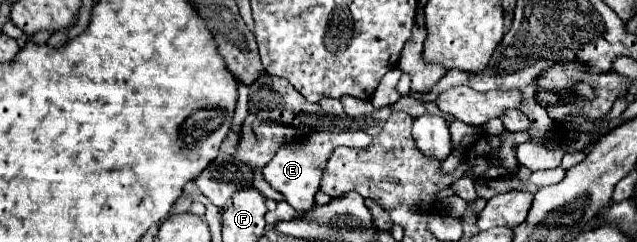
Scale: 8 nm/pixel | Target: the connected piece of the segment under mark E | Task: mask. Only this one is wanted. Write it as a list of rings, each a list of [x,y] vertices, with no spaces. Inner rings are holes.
[[[303,132],[295,142],[279,146],[275,158],[271,158],[271,162],[267,162],[267,166],[263,168],[263,176],[275,190],[285,196],[287,204],[291,204],[297,212],[305,214],[307,210],[311,210],[311,206],[315,206],[315,194],[319,192],[321,176],[331,152],[337,146],[365,148],[367,144],[371,144],[371,136],[363,132]]]

